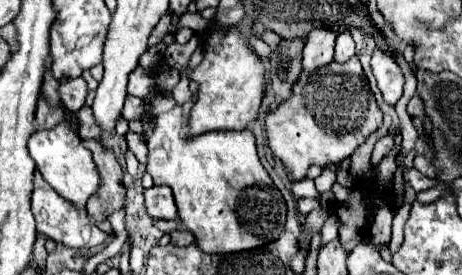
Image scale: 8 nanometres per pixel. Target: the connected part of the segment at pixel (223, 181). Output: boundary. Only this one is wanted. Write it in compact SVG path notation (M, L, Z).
M174 106L170 112L154 118L154 132L148 142L148 168L146 172L154 178L154 184L170 186L176 198L178 216L184 226L194 234L198 246L208 254L232 254L242 250L260 248L276 240L286 222L286 202L276 190L272 178L264 170L258 150L256 136L252 130L230 130L230 132L206 132L200 136L184 136L182 106Z

